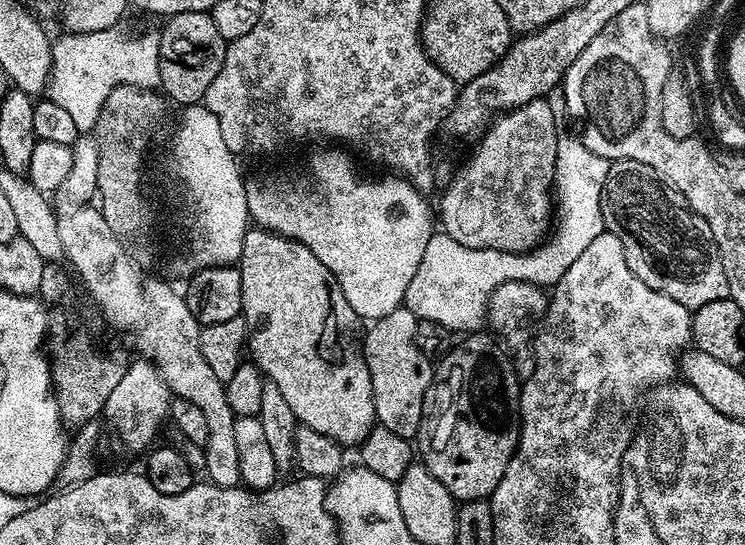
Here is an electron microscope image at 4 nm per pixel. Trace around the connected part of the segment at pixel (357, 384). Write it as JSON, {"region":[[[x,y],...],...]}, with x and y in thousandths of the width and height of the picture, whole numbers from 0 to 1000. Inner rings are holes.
{"region":[[[342,415],[334,417],[333,426],[328,431],[319,490],[325,503],[325,561],[328,563],[325,578],[333,589],[334,606],[330,639],[344,673],[358,695],[368,701],[368,708],[373,708],[374,719],[384,728],[384,739],[389,745],[389,752],[395,752],[401,776],[416,782],[416,789],[427,789],[427,796],[438,796],[438,804],[448,804],[448,811],[454,811],[458,818],[487,815],[490,804],[497,796],[497,789],[506,783],[502,716],[497,701],[497,679],[491,672],[489,655],[489,620],[483,578],[475,569],[475,561],[470,561],[470,554],[464,554],[464,539],[459,532],[459,525],[454,525],[448,503],[443,503],[443,495],[438,495],[438,488],[432,488],[432,481],[427,481],[427,473],[421,473],[421,466],[411,451],[405,451],[397,440],[376,433],[370,426],[358,426],[356,418]]]}

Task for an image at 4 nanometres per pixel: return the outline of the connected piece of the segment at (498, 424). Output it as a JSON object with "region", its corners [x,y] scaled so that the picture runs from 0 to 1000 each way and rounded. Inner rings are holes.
{"region":[[[644,613],[623,620],[630,624],[623,624],[613,639],[604,640],[596,653],[596,668],[584,670],[566,745],[564,787],[556,802],[561,817],[562,842],[577,862],[577,870],[583,870],[583,877],[588,877],[588,884],[593,884],[599,899],[604,899],[613,921],[655,917],[668,884],[674,884],[674,870],[679,870],[679,855],[698,817],[698,705],[695,695],[693,697],[693,683],[659,615],[639,615]]]}

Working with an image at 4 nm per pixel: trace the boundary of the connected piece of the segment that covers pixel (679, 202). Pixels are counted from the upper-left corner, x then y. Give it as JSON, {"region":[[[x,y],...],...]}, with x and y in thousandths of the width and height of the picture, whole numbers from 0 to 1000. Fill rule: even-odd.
{"region":[[[823,294],[816,303],[813,334],[805,365],[811,415],[815,424],[835,437],[835,459],[840,459],[840,481],[867,525],[915,554],[926,569],[948,561],[948,554],[964,554],[979,549],[974,495],[969,495],[969,473],[953,429],[950,404],[937,394],[918,371],[918,358],[905,345],[895,345],[878,319],[872,305],[862,297]]]}

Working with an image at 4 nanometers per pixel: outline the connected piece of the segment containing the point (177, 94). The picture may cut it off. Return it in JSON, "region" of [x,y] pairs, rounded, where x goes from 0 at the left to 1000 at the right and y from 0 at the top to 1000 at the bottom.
{"region":[[[251,22],[234,26],[219,39],[220,53],[213,53],[215,70],[215,161],[227,185],[240,194],[267,191],[272,185],[277,165],[282,165],[282,150],[293,143],[293,128],[301,119],[301,90],[303,77],[298,62],[293,62],[287,48],[287,33],[278,22]]]}

